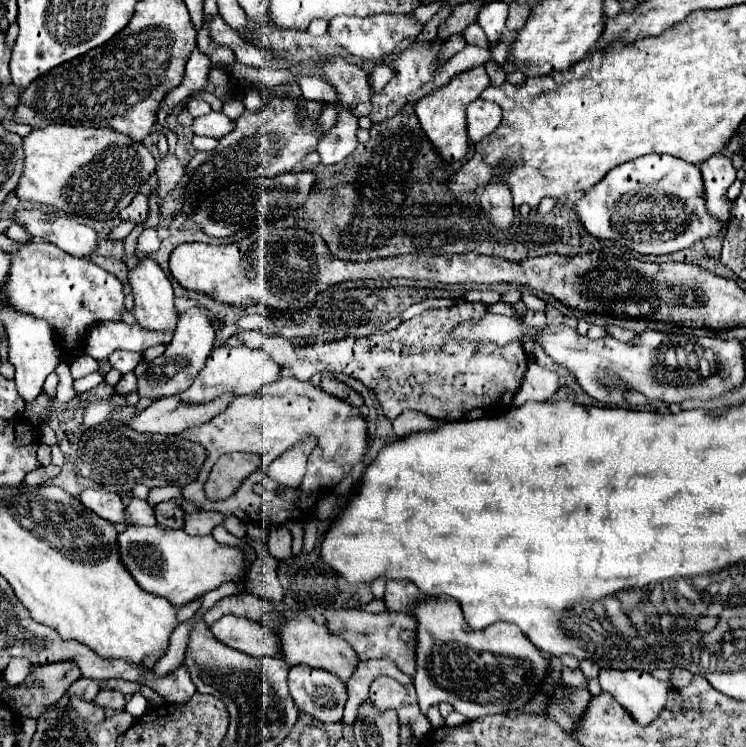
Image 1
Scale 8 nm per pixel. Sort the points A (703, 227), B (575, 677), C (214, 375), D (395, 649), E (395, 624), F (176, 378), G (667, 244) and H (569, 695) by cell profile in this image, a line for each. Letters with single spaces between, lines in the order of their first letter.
A G
B
C
D E
F
H

